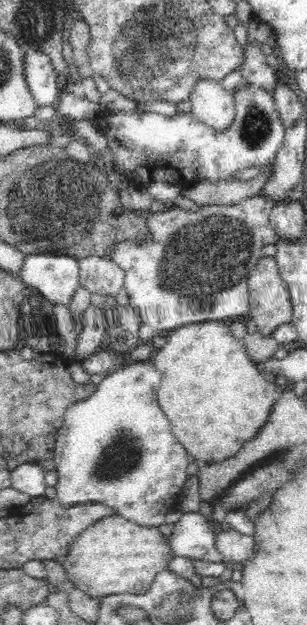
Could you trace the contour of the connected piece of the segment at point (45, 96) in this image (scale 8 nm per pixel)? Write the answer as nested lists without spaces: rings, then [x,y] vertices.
[[[25,43],[21,47],[25,50],[25,80],[38,107],[56,104],[64,86],[56,74],[52,58]]]

